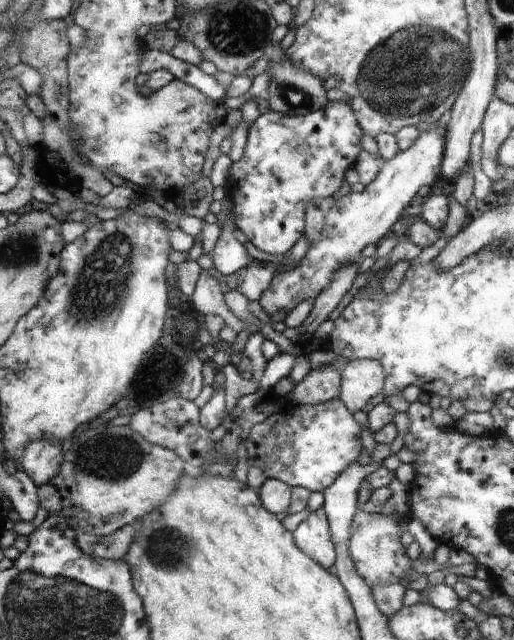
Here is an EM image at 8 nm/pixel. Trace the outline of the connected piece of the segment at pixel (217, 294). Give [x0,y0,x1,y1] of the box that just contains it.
[192,269,248,334]

